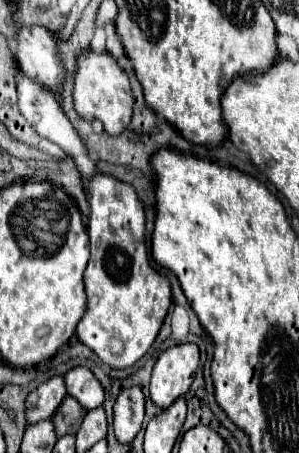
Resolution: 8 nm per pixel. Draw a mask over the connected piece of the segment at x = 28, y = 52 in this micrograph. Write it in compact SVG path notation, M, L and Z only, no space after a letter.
M23 25L17 29L17 63L19 67L51 91L61 87L63 67L57 59L57 45L53 33L45 27Z

